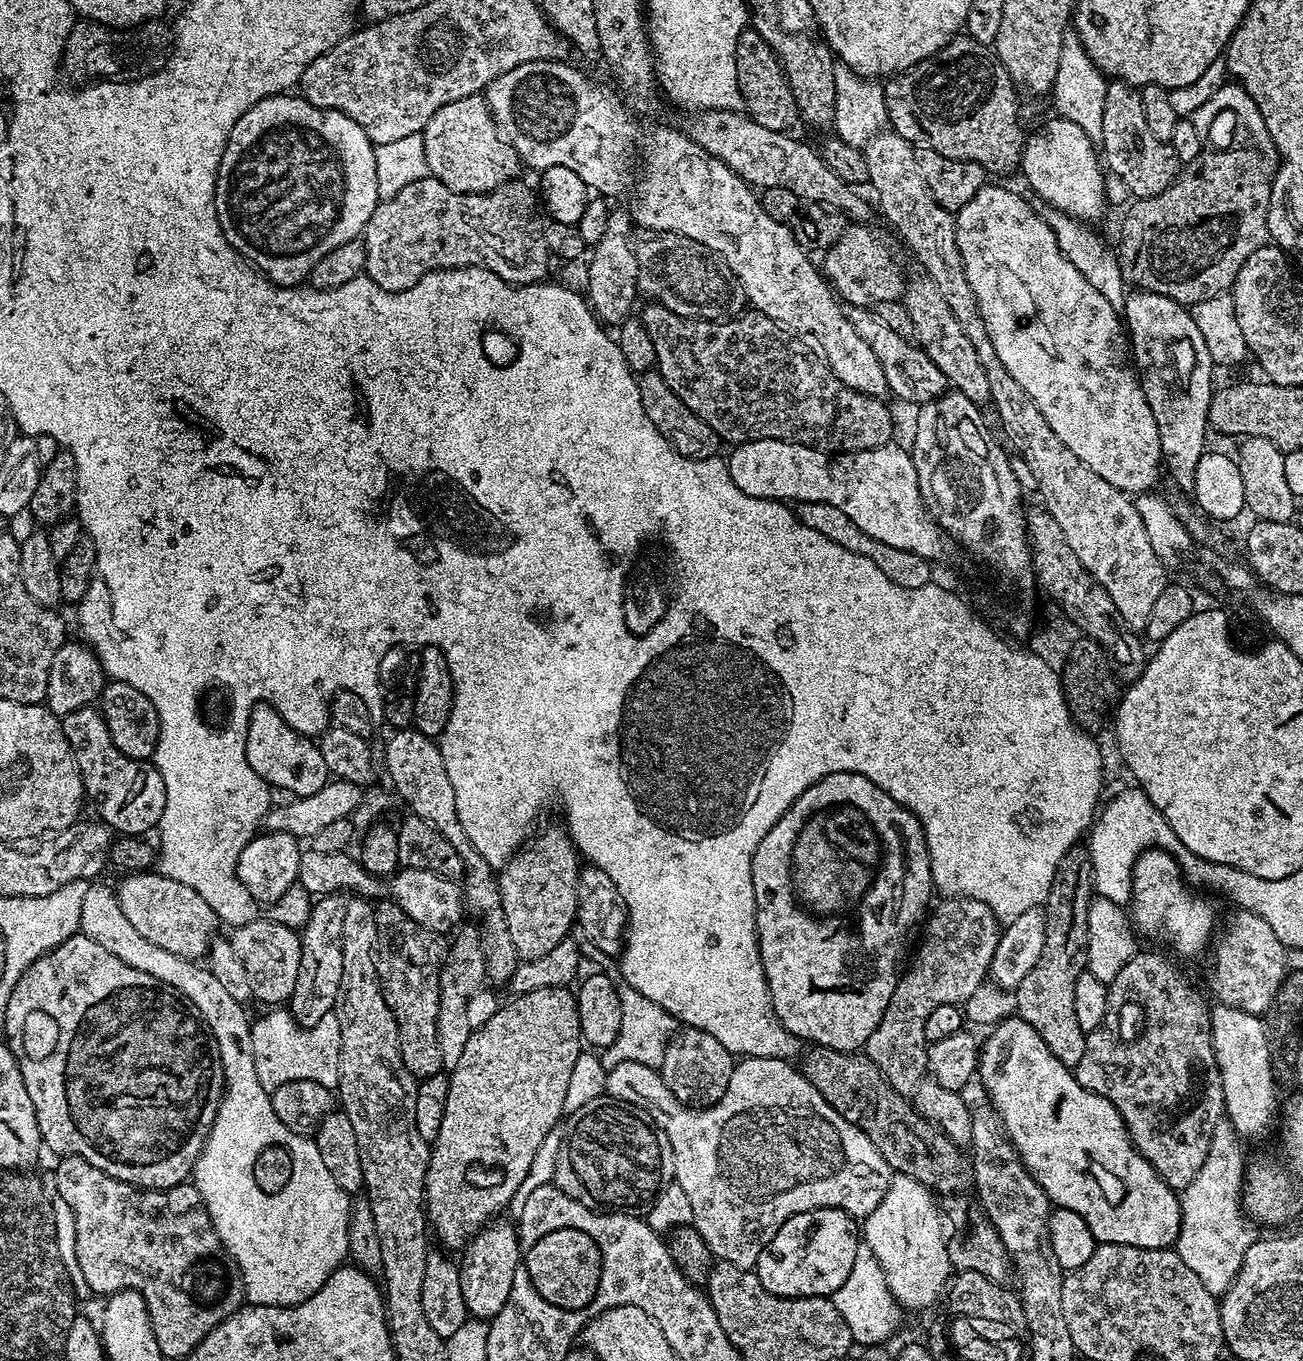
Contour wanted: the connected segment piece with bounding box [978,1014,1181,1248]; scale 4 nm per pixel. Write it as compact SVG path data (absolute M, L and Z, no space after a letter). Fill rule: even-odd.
M1013 1014L1007 1020L1001 1020L999 1024L991 1029L991 1032L992 1037L988 1041L985 1039L982 1044L978 1069L979 1079L981 1081L984 1079L984 1088L992 1098L991 1103L997 1114L999 1114L1000 1121L1004 1123L1004 1129L1012 1140L1012 1144L1015 1145L1016 1152L1019 1153L1024 1165L1028 1167L1028 1172L1040 1183L1042 1190L1047 1194L1053 1205L1056 1208L1074 1210L1074 1214L1078 1214L1088 1223L1090 1230L1098 1238L1099 1243L1138 1244L1142 1248L1172 1248L1178 1237L1180 1237L1180 1196L1177 1189L1171 1188L1157 1174L1151 1162L1136 1149L1136 1144L1132 1141L1132 1135L1129 1134L1124 1119L1120 1117L1120 1111L1106 1097L1100 1096L1097 1092L1092 1092L1088 1088L1083 1088L1076 1080L1075 1071L1063 1064L1052 1053L1050 1046L1046 1046L1042 1034L1038 1034L1038 1030L1034 1030L1034 1026L1030 1026L1030 1022L1021 1020L1019 1015Z

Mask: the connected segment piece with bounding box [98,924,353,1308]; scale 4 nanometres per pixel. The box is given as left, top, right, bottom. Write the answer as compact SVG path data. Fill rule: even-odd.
M108 924L108 932L100 932L98 946L106 946L106 950L110 950L110 954L126 966L134 966L134 970L142 970L164 984L177 988L181 996L190 998L192 1007L208 1025L224 1071L224 1097L215 1105L216 1117L208 1141L204 1143L196 1165L192 1168L191 1183L195 1184L198 1194L202 1194L210 1222L222 1246L240 1268L247 1303L294 1308L296 1304L306 1302L306 1298L313 1296L323 1286L328 1275L349 1259L348 1227L353 1201L350 1193L342 1190L338 1182L334 1182L329 1168L323 1162L322 1154L318 1154L315 1139L294 1134L294 1130L290 1130L290 1126L285 1126L278 1114L274 1114L272 1097L262 1086L262 1082L258 1082L258 1070L254 1070L252 1020L244 1013L245 1005L234 999L226 986L222 986L218 978L214 978L211 967L162 950L162 947L149 939L142 938L131 925L120 928L120 924L116 924L116 932L112 932L112 924ZM267 1148L281 1148L289 1160L284 1181L273 1189L260 1185L260 1180L256 1177L256 1163Z

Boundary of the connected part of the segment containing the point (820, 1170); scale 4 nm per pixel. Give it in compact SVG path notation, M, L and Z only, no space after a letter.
M750 1056L741 1059L732 1069L730 1082L726 1086L726 1094L722 1094L720 1101L717 1104L711 1104L708 1108L689 1108L688 1105L678 1102L678 1098L674 1098L674 1094L670 1094L670 1086L666 1086L659 1071L642 1062L618 1062L618 1066L607 1069L608 1077L605 1084L607 1095L616 1100L621 1100L624 1096L632 1096L632 1100L648 1100L648 1104L656 1104L656 1108L660 1108L660 1112L664 1112L664 1120L668 1120L668 1129L663 1133L667 1135L672 1132L672 1138L666 1143L669 1148L676 1144L676 1149L671 1151L674 1161L674 1180L682 1186L687 1197L690 1198L696 1233L704 1239L706 1246L717 1261L725 1260L739 1268L755 1269L762 1250L783 1226L780 1223L780 1136L804 1136L804 1152L788 1152L788 1212L802 1214L815 1208L841 1208L843 1212L848 1212L854 1218L867 1218L874 1210L878 1210L878 1206L892 1182L893 1170L883 1160L882 1154L878 1152L873 1142L870 1142L870 1138L862 1131L859 1124L852 1124L844 1118L834 1106L827 1104L826 1098L820 1100L823 1095L821 1093L818 1096L812 1096L812 1100L804 1100L806 1077L799 1067L791 1068L792 1066L789 1061L775 1060L774 1058Z

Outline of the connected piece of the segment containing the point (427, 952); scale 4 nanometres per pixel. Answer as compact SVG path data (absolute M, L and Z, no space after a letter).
M381 899L379 903L375 905L376 909L376 921L378 922L378 946L376 947L376 974L380 978L380 989L382 994L386 998L386 1002L390 1006L390 1010L394 1014L396 1019L396 1025L398 1026L398 1042L400 1043L400 1049L402 1050L402 1062L406 1066L406 1070L410 1070L410 1074L415 1076L417 1081L430 1078L434 1074L445 1071L443 1062L442 1046L440 1045L439 1038L439 972L441 964L444 961L446 953L446 944L440 940L441 937L437 933L424 929L418 922L414 922L414 919L407 916L406 911L402 910L401 906L395 904L394 901L389 899Z

